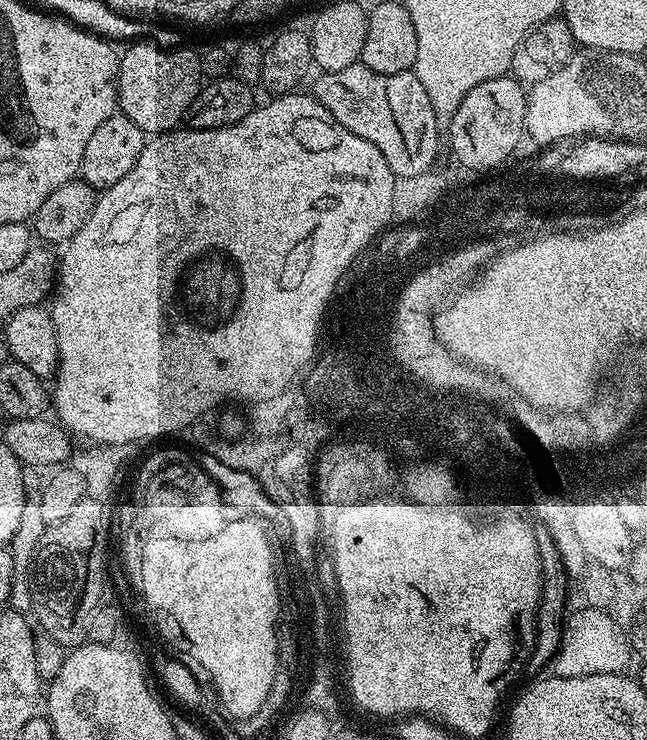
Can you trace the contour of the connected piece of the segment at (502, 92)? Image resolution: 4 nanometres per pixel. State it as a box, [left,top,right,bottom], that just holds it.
[446,75,528,171]

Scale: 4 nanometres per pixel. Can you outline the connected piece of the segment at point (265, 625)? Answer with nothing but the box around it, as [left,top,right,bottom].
[141,518,281,714]

